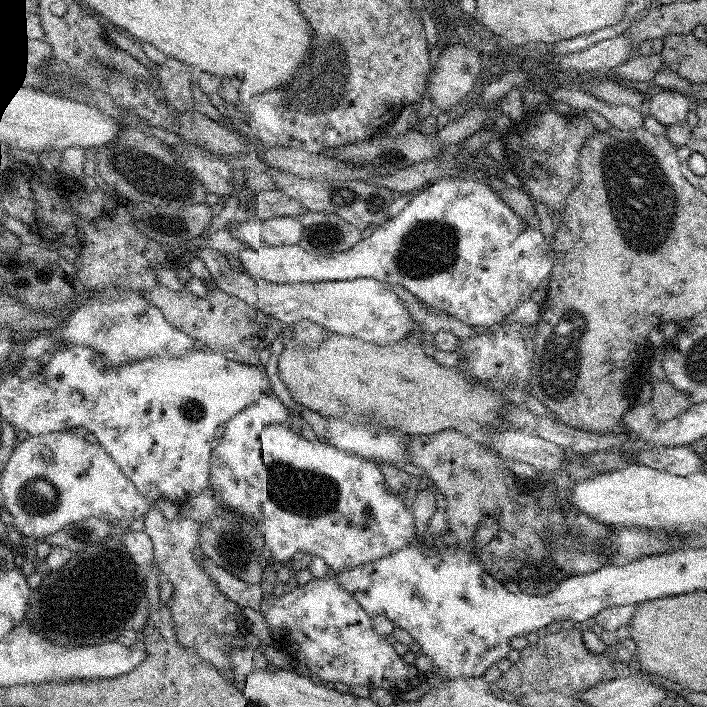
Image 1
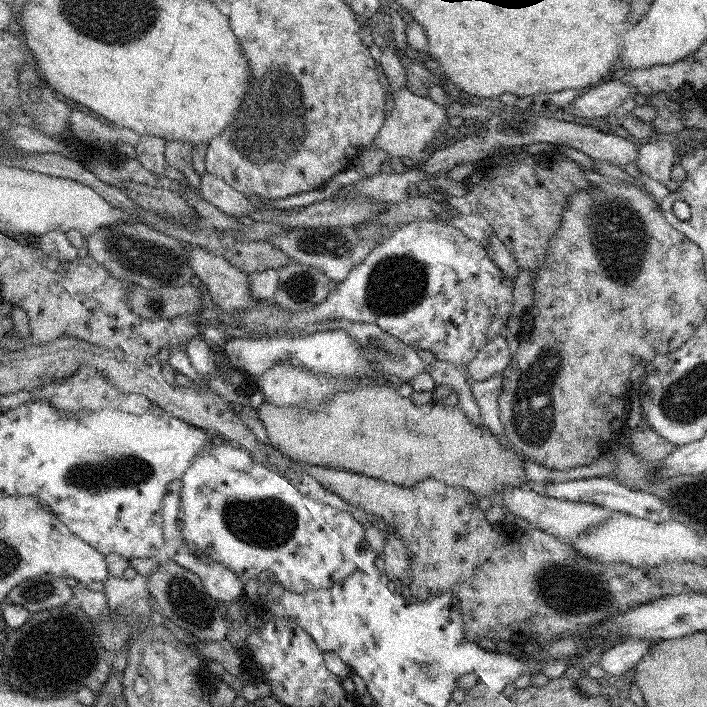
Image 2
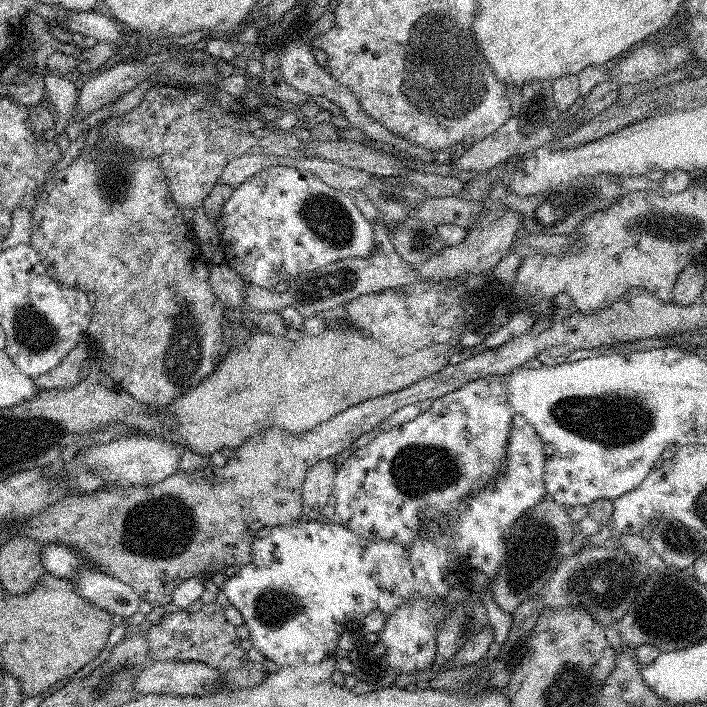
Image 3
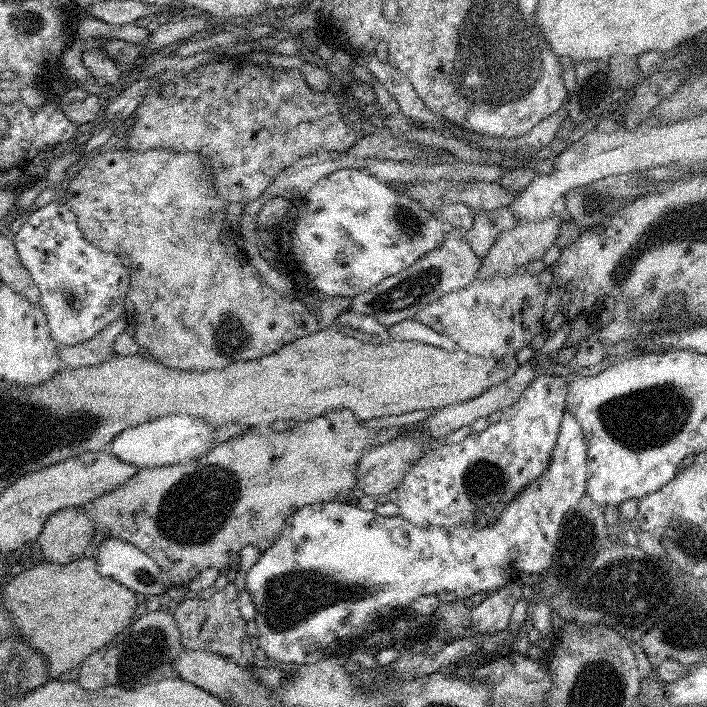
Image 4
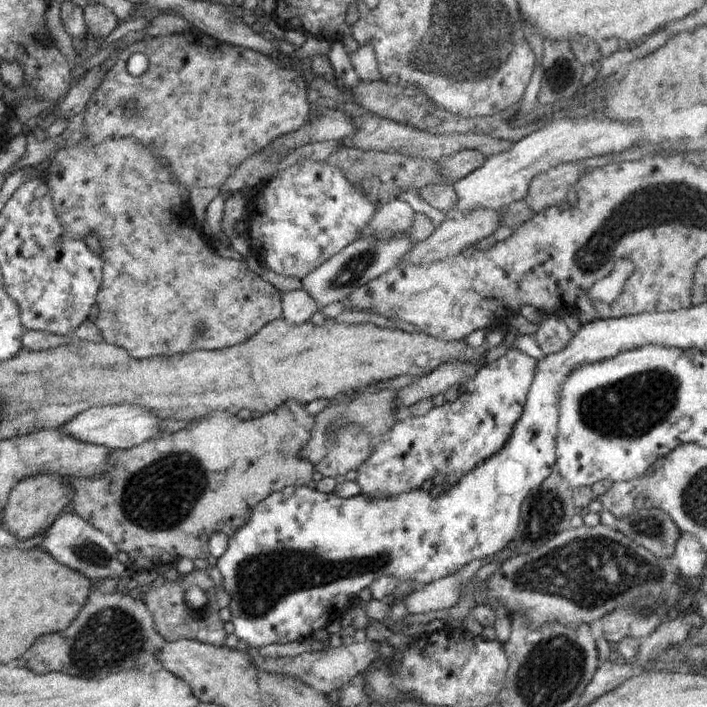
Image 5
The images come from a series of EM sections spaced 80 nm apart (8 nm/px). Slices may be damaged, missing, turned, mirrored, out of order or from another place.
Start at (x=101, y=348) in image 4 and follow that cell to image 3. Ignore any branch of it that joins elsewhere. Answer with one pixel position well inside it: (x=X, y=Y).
(x=65, y=376)

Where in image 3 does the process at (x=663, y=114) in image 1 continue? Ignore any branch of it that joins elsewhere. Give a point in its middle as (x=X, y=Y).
(x=63, y=93)

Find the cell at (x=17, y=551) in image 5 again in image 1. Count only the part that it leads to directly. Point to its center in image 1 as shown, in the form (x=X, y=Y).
(x=677, y=638)

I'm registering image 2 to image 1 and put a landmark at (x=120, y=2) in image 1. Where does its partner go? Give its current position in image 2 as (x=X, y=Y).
(x=94, y=84)

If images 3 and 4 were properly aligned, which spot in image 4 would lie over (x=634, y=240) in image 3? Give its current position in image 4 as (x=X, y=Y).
(x=678, y=238)

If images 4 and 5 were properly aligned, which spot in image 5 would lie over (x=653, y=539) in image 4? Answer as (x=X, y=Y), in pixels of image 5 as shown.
(x=615, y=522)

